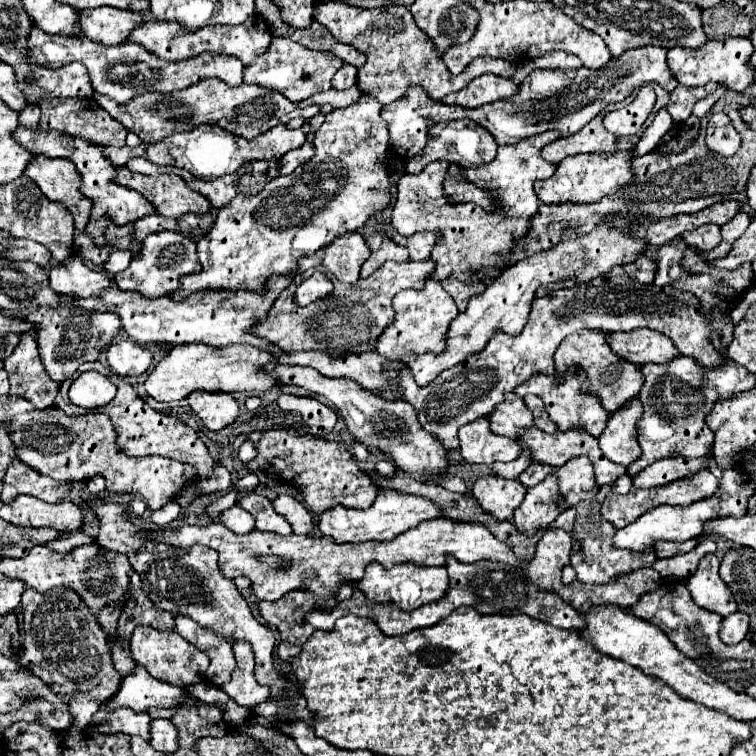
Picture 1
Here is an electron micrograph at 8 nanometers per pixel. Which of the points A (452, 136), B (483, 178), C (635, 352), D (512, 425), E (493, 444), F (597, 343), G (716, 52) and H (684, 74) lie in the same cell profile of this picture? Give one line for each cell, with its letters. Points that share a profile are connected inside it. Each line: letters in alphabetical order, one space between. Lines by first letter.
A
B
C
D
E
F
G H

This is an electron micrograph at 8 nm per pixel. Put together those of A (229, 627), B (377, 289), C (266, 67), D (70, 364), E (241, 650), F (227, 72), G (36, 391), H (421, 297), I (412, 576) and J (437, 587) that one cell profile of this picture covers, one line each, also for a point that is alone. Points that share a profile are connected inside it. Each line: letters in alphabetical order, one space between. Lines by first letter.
A
B
C
D
E
F
G
H
I J

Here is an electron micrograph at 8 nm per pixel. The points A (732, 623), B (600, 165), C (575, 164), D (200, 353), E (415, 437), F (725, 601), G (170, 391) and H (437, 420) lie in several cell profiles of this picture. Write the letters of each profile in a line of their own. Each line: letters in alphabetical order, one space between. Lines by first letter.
A
B C
D G
E
F
H

